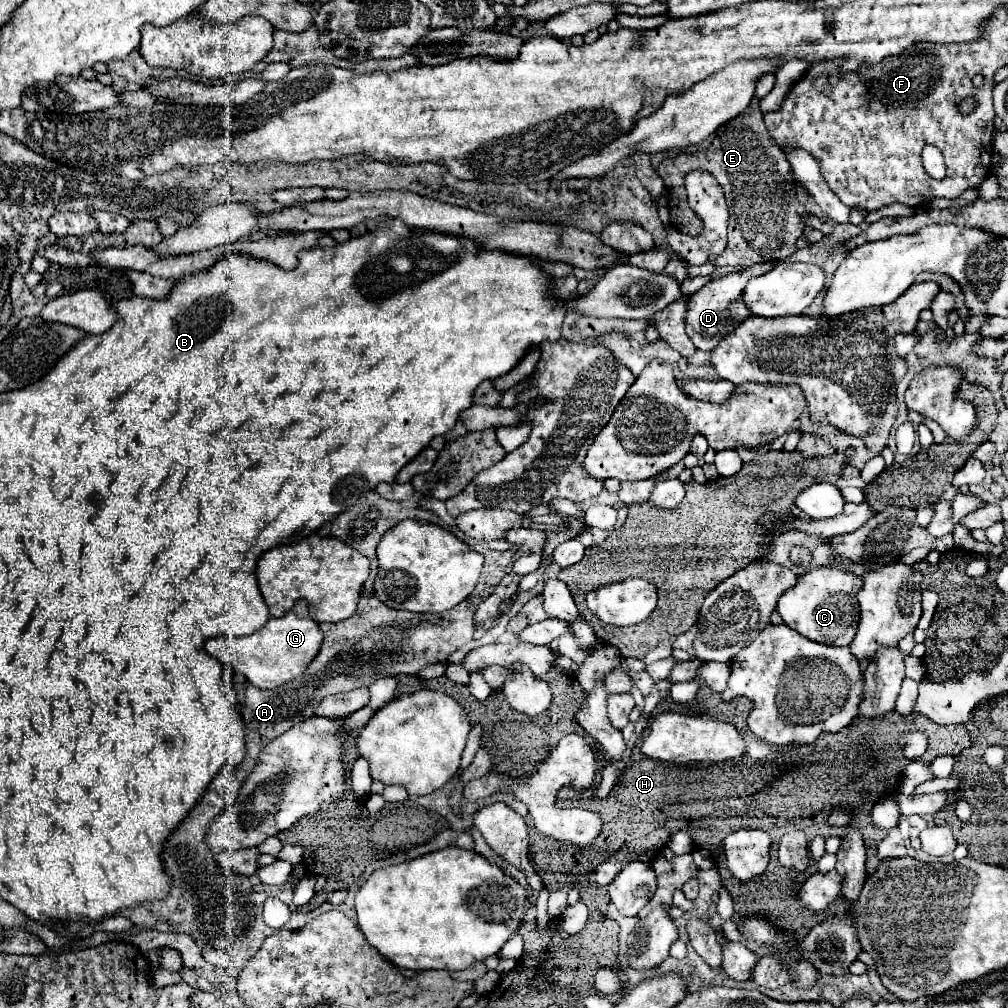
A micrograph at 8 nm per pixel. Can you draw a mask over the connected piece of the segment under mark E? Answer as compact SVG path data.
M752 98L742 114L720 126L714 132L714 140L706 150L666 158L656 170L666 184L672 226L688 236L698 236L696 216L688 208L684 196L684 176L692 170L704 170L716 176L716 180L724 188L726 202L730 206L728 246L722 254L710 255L708 262L719 267L746 268L768 260L782 262L798 250L796 240L804 232L800 218L806 216L806 210L796 200L796 188L784 152L768 136L758 98Z

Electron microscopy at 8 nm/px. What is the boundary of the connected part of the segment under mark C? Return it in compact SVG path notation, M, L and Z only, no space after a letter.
M818 568L818 570L812 570L804 576L800 576L796 586L782 594L776 610L782 616L784 624L788 624L792 630L800 632L808 640L814 640L814 642L820 642L826 646L848 646L856 634L856 628L858 628L858 598L856 598L856 594L860 592L860 588L862 588L862 578L852 572L834 570L834 568Z

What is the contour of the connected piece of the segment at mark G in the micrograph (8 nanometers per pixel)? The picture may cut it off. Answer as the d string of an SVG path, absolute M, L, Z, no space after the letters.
M304 600L296 602L288 614L280 618L270 618L262 630L250 636L216 636L206 642L206 650L210 656L216 656L224 666L230 666L234 672L244 674L250 684L262 690L272 690L302 676L310 662L316 658L320 646L322 630L308 616L308 604Z

